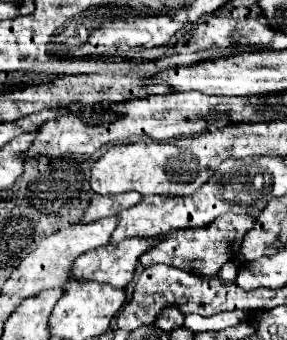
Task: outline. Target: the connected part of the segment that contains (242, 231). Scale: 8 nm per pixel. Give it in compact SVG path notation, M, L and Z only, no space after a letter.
M226 213L222 217L218 217L216 221L212 221L206 227L198 227L198 229L180 229L180 231L172 231L168 235L164 235L164 239L160 243L156 243L150 251L146 251L140 257L140 265L142 267L150 267L150 265L170 265L170 267L178 267L182 271L194 273L194 275L210 275L214 277L222 265L226 265L228 261L234 261L240 253L240 245L242 245L242 237L252 229L254 225L254 217L252 215L234 215L234 213Z

